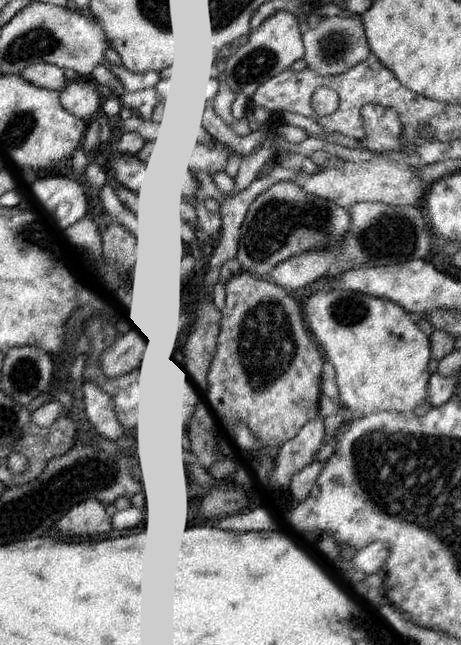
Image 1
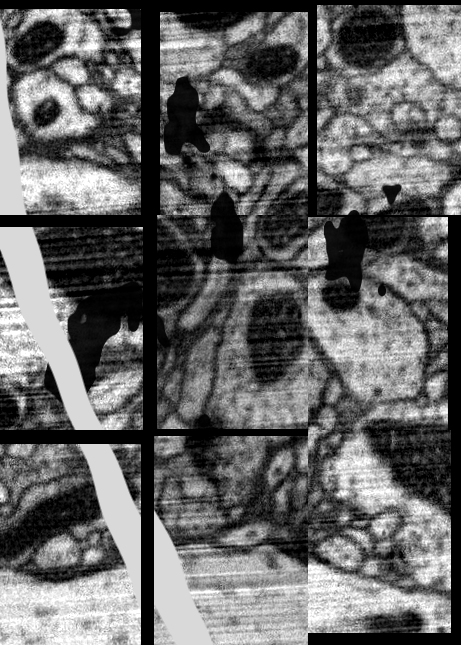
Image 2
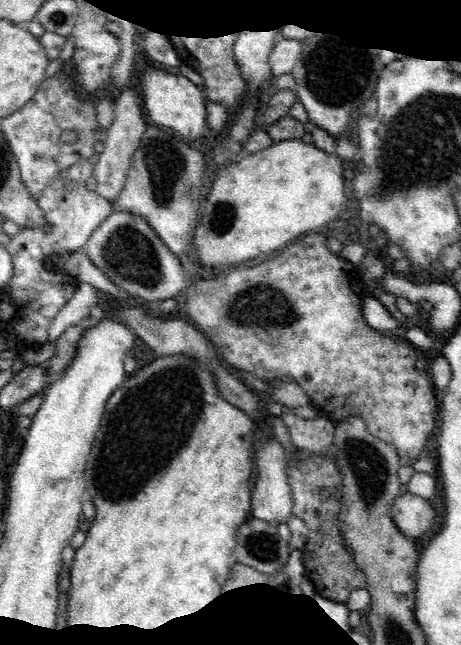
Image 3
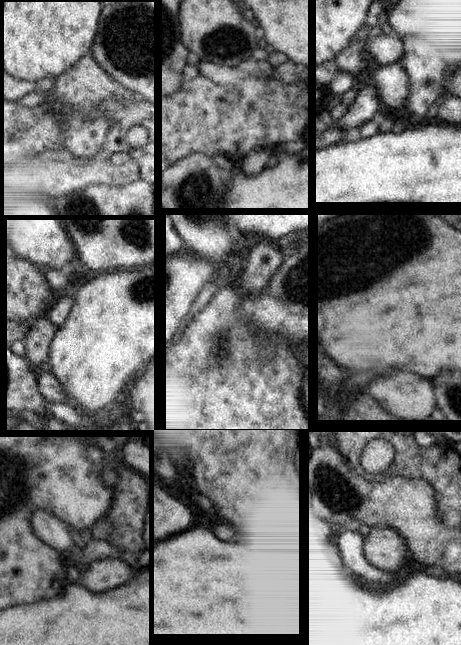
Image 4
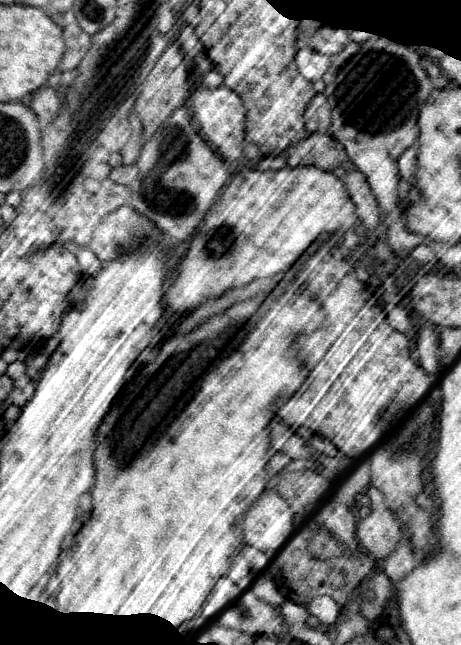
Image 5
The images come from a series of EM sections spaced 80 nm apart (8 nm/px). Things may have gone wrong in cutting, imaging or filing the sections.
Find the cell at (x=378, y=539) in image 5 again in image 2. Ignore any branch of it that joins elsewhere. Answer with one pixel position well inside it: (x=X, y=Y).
(x=60, y=553)

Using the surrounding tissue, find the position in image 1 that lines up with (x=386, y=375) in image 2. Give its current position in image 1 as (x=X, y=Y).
(x=381, y=386)

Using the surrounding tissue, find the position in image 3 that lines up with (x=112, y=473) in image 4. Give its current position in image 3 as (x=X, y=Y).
(x=396, y=245)

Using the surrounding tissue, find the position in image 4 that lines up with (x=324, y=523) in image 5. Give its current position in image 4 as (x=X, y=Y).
(x=396, y=495)

